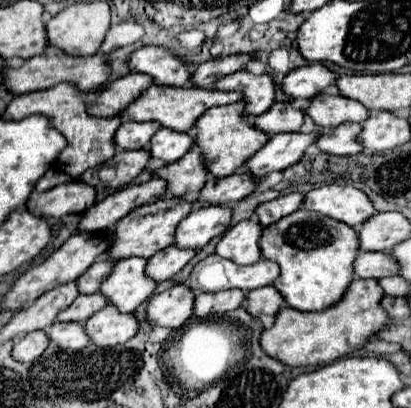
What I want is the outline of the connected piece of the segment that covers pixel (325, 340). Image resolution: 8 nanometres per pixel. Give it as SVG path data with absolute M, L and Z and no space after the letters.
M355 279L347 297L339 305L323 313L301 313L291 307L283 307L271 329L261 333L261 347L267 355L291 365L291 367L309 367L333 363L339 357L345 357L357 349L363 349L379 331L391 325L391 317L381 305L383 289L375 279Z

